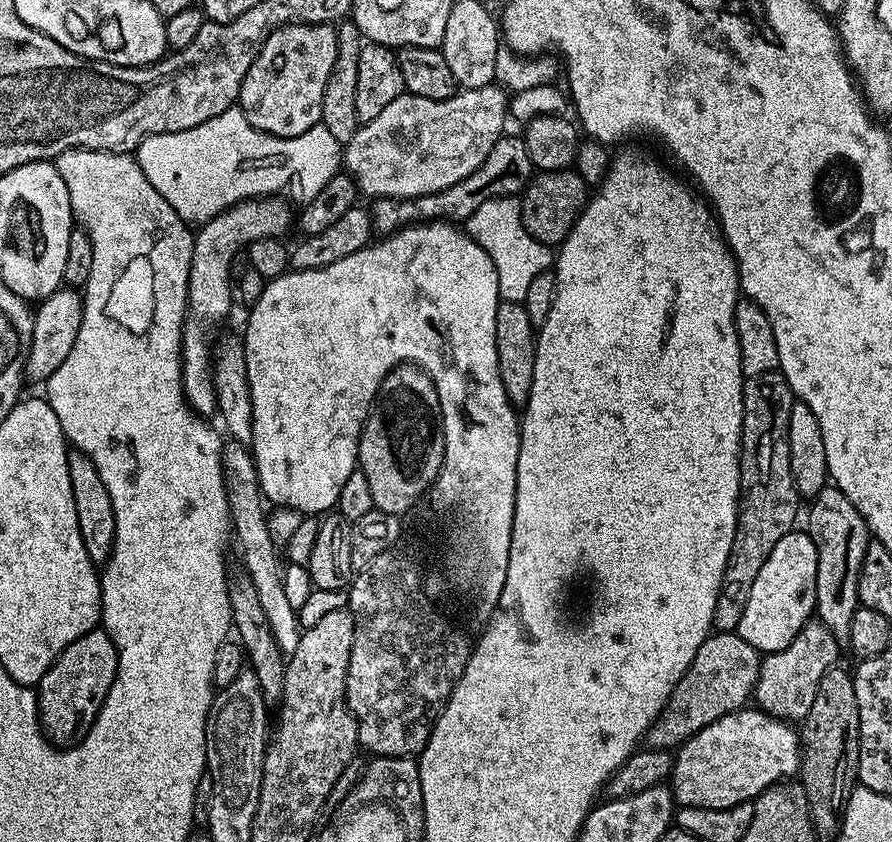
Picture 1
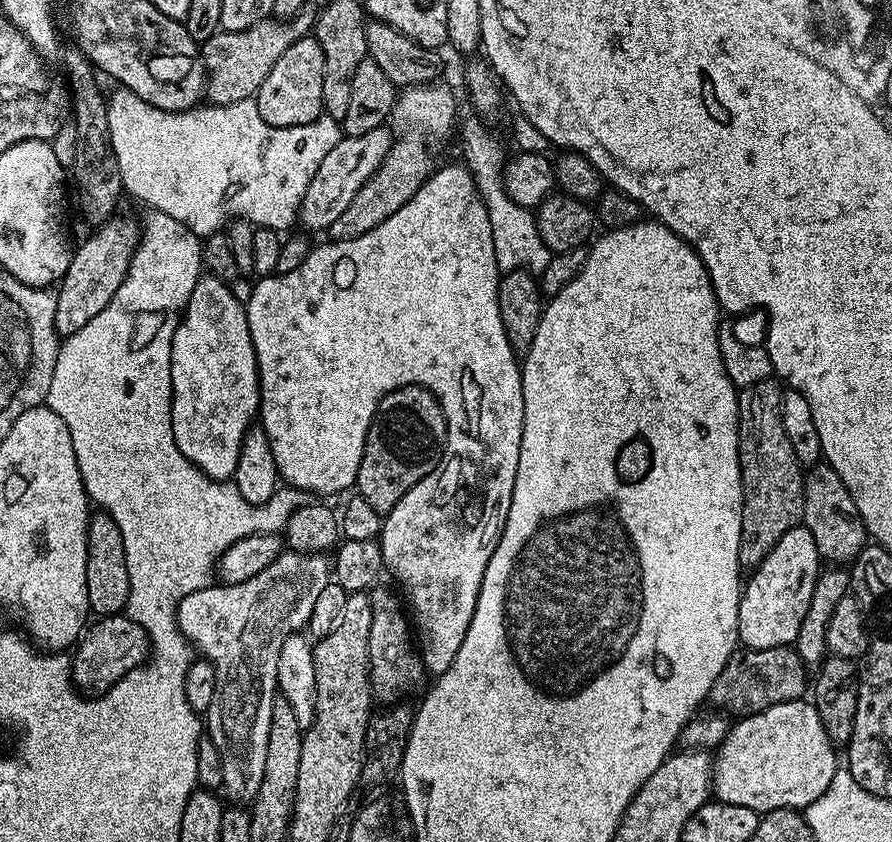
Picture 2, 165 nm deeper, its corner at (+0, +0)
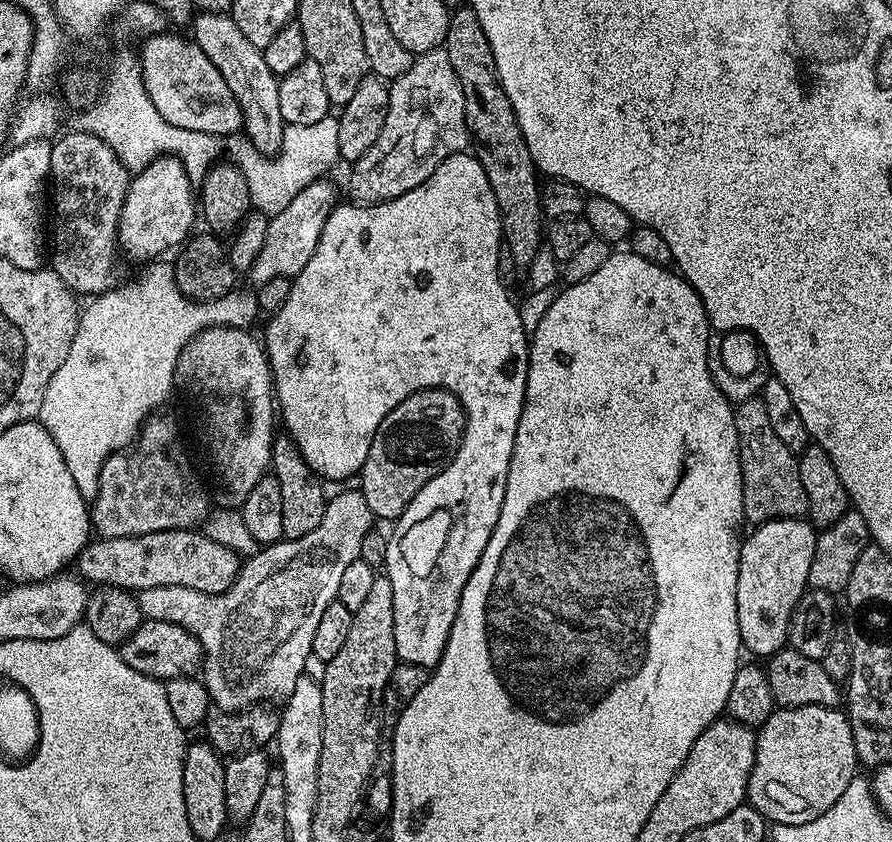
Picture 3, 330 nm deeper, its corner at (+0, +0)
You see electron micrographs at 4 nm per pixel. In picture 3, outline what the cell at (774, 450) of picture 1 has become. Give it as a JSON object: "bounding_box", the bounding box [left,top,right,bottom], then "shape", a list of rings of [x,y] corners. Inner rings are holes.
{"bounding_box":[734,398,808,525],"shape":[[[753,398],[735,405],[734,426],[740,447],[740,469],[742,470],[742,506],[744,518],[749,525],[765,524],[768,520],[795,520],[808,510],[806,490],[802,490],[802,478],[798,474],[798,456],[774,435],[770,418],[766,415],[763,399]]]}

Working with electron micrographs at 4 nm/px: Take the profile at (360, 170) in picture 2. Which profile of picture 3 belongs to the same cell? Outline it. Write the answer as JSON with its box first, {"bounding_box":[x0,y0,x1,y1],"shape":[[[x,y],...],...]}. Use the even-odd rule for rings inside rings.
{"bounding_box":[250,178,337,286],"shape":[[[321,178],[310,182],[306,190],[300,191],[292,199],[290,206],[286,206],[286,210],[271,217],[266,230],[266,242],[262,242],[262,251],[258,254],[258,258],[254,258],[250,273],[253,285],[259,286],[270,282],[272,278],[283,276],[295,278],[302,270],[302,266],[310,262],[314,246],[318,246],[318,238],[322,238],[322,226],[326,226],[326,218],[336,209],[337,203],[335,186],[328,178]]]}

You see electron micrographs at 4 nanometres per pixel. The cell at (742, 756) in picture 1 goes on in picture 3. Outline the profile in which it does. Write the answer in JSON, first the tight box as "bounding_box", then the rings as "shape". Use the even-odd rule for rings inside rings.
{"bounding_box":[746,704,857,825],"shape":[[[813,704],[797,708],[777,707],[756,732],[756,764],[748,779],[746,800],[763,814],[765,821],[773,825],[814,822],[818,814],[826,814],[826,810],[842,798],[842,790],[850,786],[857,774],[854,734],[847,715],[839,707],[823,708]]]}

